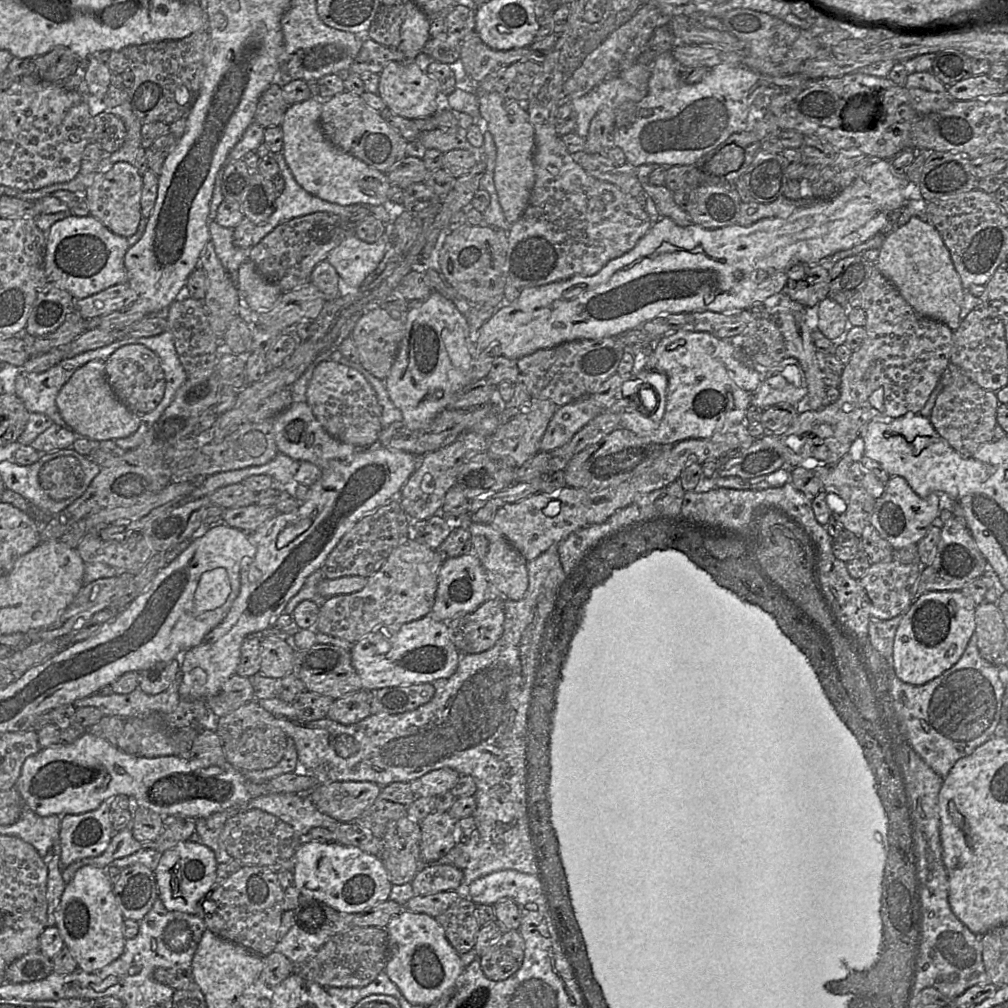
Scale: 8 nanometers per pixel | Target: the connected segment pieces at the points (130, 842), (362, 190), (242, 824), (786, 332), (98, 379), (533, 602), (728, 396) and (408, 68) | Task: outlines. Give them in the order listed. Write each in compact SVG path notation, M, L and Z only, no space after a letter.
M130 827L114 832L106 850L96 857L83 858L73 862L62 871L64 882L70 882L76 871L84 865L107 868L116 859L131 855L142 848Z
M310 97L303 102L288 105L280 125L283 131L282 154L296 182L308 193L330 203L383 205L393 222L396 212L388 203L391 184L386 173L369 167L328 141L320 125L322 102L319 97Z
M252 809L229 818L220 833L220 844L243 865L267 867L274 872L293 871L294 856L303 837L280 818L260 809Z
M785 293L772 295L763 301L763 303L767 306L769 315L776 321L779 327L785 342L787 355L798 360L806 376L808 393L803 400L793 406L799 413L822 408L826 405L826 385L822 379L822 370L817 360L817 351L812 343L811 331L806 324L805 307L790 299Z
M88 361L79 367L63 385L56 405L64 421L82 437L94 441L125 438L137 431L141 418L122 404L106 379L105 361Z
M551 546L533 560L527 561L528 588L521 600L504 599L503 633L496 644L483 652L462 654L456 671L449 678L432 682L435 694L427 703L400 714L370 714L363 720L344 725L325 717L301 722L290 703L282 699L259 699L258 704L279 720L279 727L293 739L298 767L315 776L320 783L369 781L382 788L393 782L411 782L441 768L451 768L469 775L476 785L476 809L472 814L475 829L467 843L458 843L454 866L463 873L462 888L474 880L500 870L537 874L537 867L526 821L524 749L525 722L534 677L537 646L543 625L551 611L556 591L564 579L557 546Z
M682 329L658 338L645 369L666 377L666 405L659 428L644 437L657 444L673 445L686 439L709 438L744 422L752 393L735 383L725 366L725 357L738 358L745 364L753 363L737 345L737 340L720 339L707 332Z
M413 60L389 62L379 73L378 95L395 115L409 120L433 116L438 110L438 83Z

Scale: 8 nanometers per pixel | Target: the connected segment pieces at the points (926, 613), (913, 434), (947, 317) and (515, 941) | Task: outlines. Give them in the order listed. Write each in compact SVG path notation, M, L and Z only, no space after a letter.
M932 591L919 595L897 628L891 665L905 683L923 685L951 668L963 655L975 632L977 604L961 591Z
M920 413L875 419L867 424L860 437L864 441L864 456L877 461L891 477L904 478L922 498L944 492L959 501L987 480L982 463L972 457L962 457L938 434L929 417Z
M912 216L907 223L884 237L875 264L918 314L940 321L953 331L959 327L965 289L949 250L932 224Z
M505 930L479 957L484 975L502 981L516 973L524 959L524 940L518 930Z

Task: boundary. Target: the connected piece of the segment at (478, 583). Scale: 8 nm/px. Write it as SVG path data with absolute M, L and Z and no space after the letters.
M469 553L449 558L443 561L439 569L435 601L429 615L447 622L455 616L476 610L494 594L496 593L493 592L485 570L475 554Z

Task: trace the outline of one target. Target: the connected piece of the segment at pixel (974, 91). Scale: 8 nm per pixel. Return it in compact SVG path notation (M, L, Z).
M987 74L968 76L947 87L947 91L952 100L972 100L1005 92L1004 81L994 80Z

